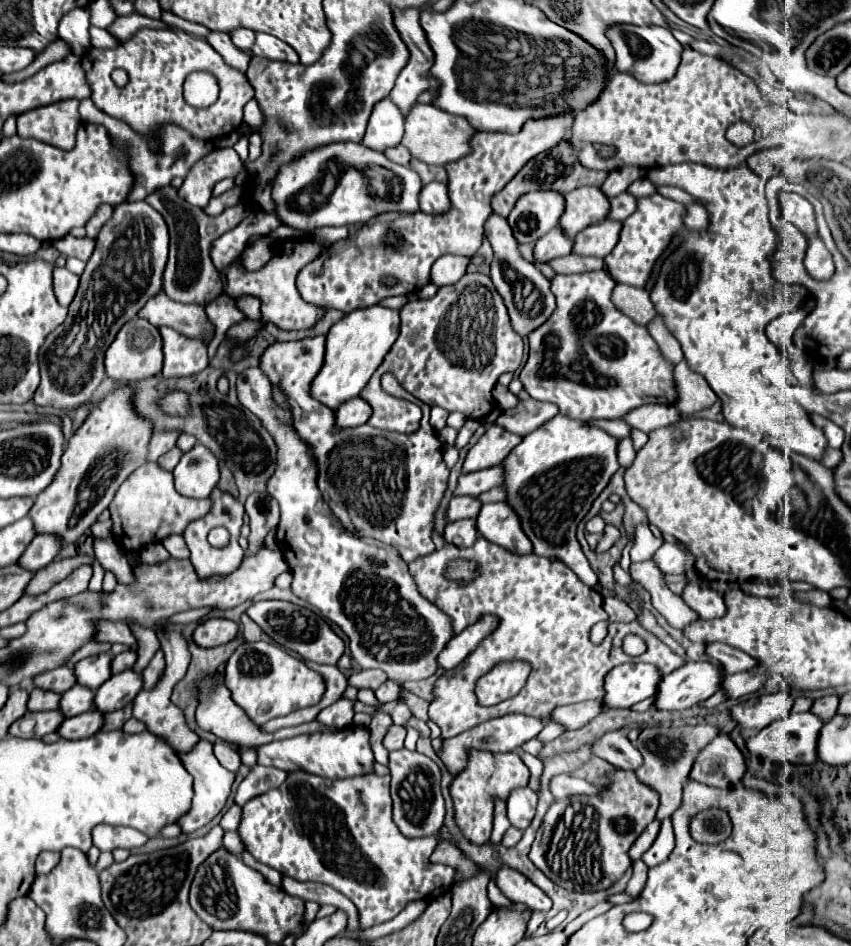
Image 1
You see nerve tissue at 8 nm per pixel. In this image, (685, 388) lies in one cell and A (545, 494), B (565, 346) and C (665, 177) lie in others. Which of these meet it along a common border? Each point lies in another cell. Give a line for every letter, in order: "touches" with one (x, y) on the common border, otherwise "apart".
A: apart
B: touches (673, 385)
C: touches (702, 378)

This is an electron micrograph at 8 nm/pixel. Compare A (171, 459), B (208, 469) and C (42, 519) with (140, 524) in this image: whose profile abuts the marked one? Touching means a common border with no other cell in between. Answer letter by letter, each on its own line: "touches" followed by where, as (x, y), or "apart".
A: touches (163, 468)
B: touches (180, 493)
C: touches (123, 482)

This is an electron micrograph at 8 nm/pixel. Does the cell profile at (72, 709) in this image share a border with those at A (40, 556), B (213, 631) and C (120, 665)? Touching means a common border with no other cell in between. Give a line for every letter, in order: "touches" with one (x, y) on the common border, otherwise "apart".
A: apart
B: apart
C: apart

